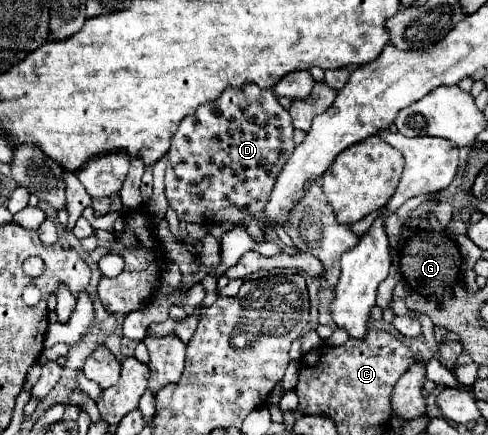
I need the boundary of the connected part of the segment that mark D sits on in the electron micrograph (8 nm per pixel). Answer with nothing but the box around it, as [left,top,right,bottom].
[165,85,295,225]

